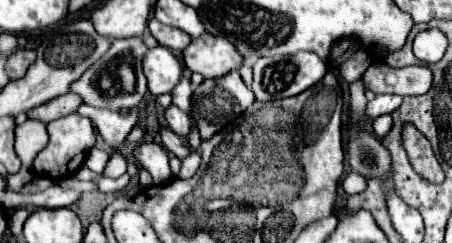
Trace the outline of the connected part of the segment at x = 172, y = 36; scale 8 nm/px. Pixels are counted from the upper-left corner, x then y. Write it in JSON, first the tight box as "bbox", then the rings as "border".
{"bbox":[148,18,192,54],"border":[[[152,18],[152,20],[148,22],[148,28],[150,28],[152,36],[158,40],[160,46],[166,46],[166,48],[170,48],[170,50],[176,52],[176,54],[180,54],[180,52],[188,46],[188,42],[192,40],[186,32],[180,32],[180,28],[176,30],[176,28],[172,28],[172,26],[160,24],[156,18]]]}

